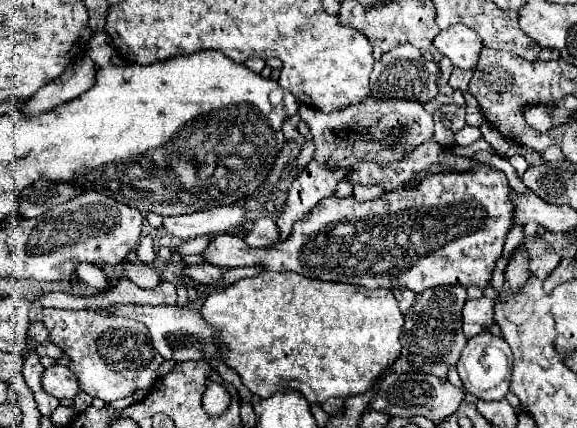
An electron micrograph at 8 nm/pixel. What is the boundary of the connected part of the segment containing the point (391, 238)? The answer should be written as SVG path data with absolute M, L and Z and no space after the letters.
M485 164L467 172L441 172L425 178L415 188L403 188L383 194L369 202L357 202L347 198L325 198L315 204L303 218L293 224L291 234L271 248L251 248L245 240L231 234L219 234L205 250L205 258L211 264L237 268L259 266L275 272L297 272L307 278L349 282L365 288L407 288L423 292L435 286L479 286L485 290L491 284L491 276L497 260L503 254L505 238L513 226L515 204L507 176Z

